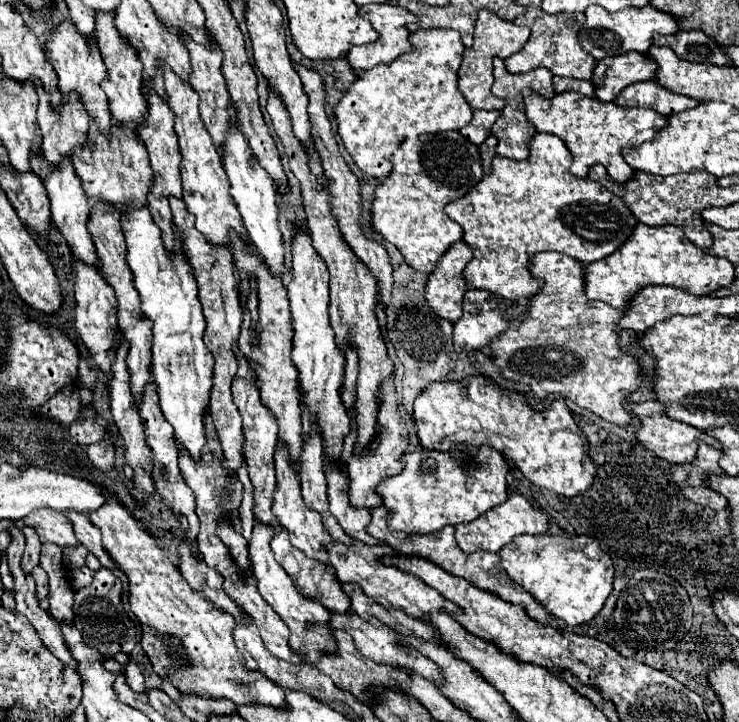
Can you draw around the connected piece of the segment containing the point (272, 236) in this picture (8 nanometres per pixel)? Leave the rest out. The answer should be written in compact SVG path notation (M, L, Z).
M235 124L227 132L227 138L225 138L225 144L221 150L223 150L223 166L225 166L225 172L231 182L231 196L243 216L243 224L247 228L249 240L251 240L253 248L257 250L257 254L263 258L271 276L281 280L283 276L291 274L291 270L285 266L285 246L283 246L279 226L277 226L273 180L271 180L271 176L267 176L267 172L263 168L259 168L249 144L247 144L247 138L241 134L241 130Z

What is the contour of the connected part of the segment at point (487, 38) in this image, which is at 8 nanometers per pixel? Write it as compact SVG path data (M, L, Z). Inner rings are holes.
M479 10L477 12L477 22L475 22L475 36L473 36L473 46L465 48L463 52L463 62L459 68L459 92L465 96L467 104L473 110L501 110L503 100L491 94L491 84L493 84L493 64L491 60L495 56L507 58L523 48L523 44L529 40L531 30L525 26L517 26L513 22L503 22L499 16L495 16L489 10Z

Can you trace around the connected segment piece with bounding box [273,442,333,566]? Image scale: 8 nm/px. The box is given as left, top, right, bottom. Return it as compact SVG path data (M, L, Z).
M279 442L277 446L277 452L275 452L275 468L277 468L277 490L275 490L275 500L273 500L273 514L277 516L277 520L283 524L283 528L287 530L289 534L289 540L295 548L299 548L307 558L311 560L319 560L323 564L329 566L329 556L327 556L327 550L325 546L333 542L333 538L329 536L329 532L325 530L323 522L321 522L321 516L313 510L309 510L303 502L303 496L301 496L301 486L299 486L299 480L295 476L295 470L291 468L289 464L289 454L287 454L287 448Z

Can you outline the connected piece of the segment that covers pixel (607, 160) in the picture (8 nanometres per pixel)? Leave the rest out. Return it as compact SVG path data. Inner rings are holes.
M523 88L525 116L527 122L537 132L549 132L559 136L573 156L573 164L569 168L577 178L587 178L587 170L593 164L603 164L607 168L607 176L619 184L625 184L633 176L633 168L623 160L623 148L635 148L655 136L665 124L667 118L647 110L647 108L621 108L613 102L599 102L595 98L581 96L577 92L559 92L553 98L543 98L533 90Z

